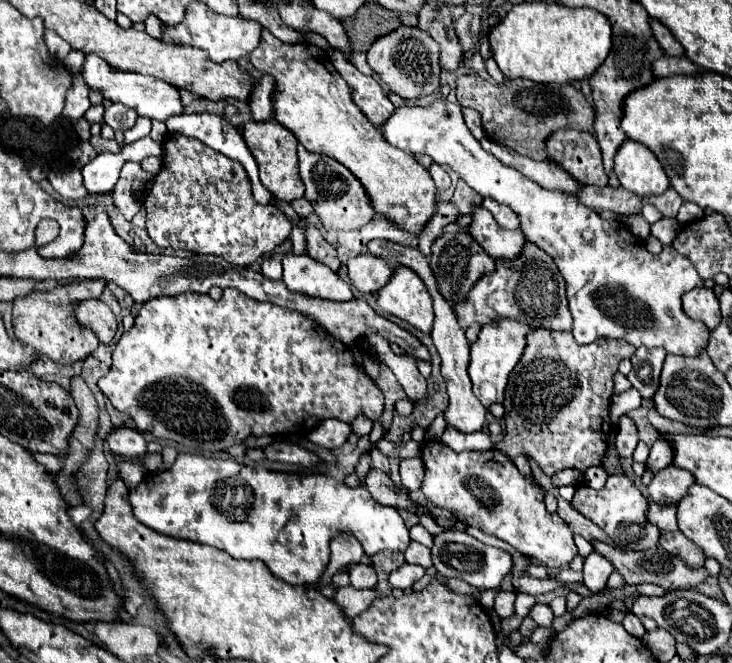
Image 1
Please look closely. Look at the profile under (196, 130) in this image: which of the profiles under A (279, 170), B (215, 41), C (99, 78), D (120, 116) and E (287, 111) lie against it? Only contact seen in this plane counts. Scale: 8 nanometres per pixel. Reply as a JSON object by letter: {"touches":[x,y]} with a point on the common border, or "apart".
{"A":{"touches":[256,164]},"B":"apart","C":{"touches":[172,116]},"D":"apart","E":"apart"}

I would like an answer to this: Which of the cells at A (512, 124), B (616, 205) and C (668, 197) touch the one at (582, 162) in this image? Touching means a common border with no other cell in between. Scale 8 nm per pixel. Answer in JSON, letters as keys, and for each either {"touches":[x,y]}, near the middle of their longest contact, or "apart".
{"A":{"touches":[559,129]},"B":{"touches":[595,185]},"C":"apart"}

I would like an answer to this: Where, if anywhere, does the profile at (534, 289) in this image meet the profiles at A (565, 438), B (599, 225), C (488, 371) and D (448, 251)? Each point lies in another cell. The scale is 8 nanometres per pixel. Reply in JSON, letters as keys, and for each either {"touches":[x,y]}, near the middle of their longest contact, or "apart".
{"A":{"touches":[550,330]},"B":{"touches":[562,277]},"C":{"touches":[511,320]},"D":{"touches":[474,283]}}

